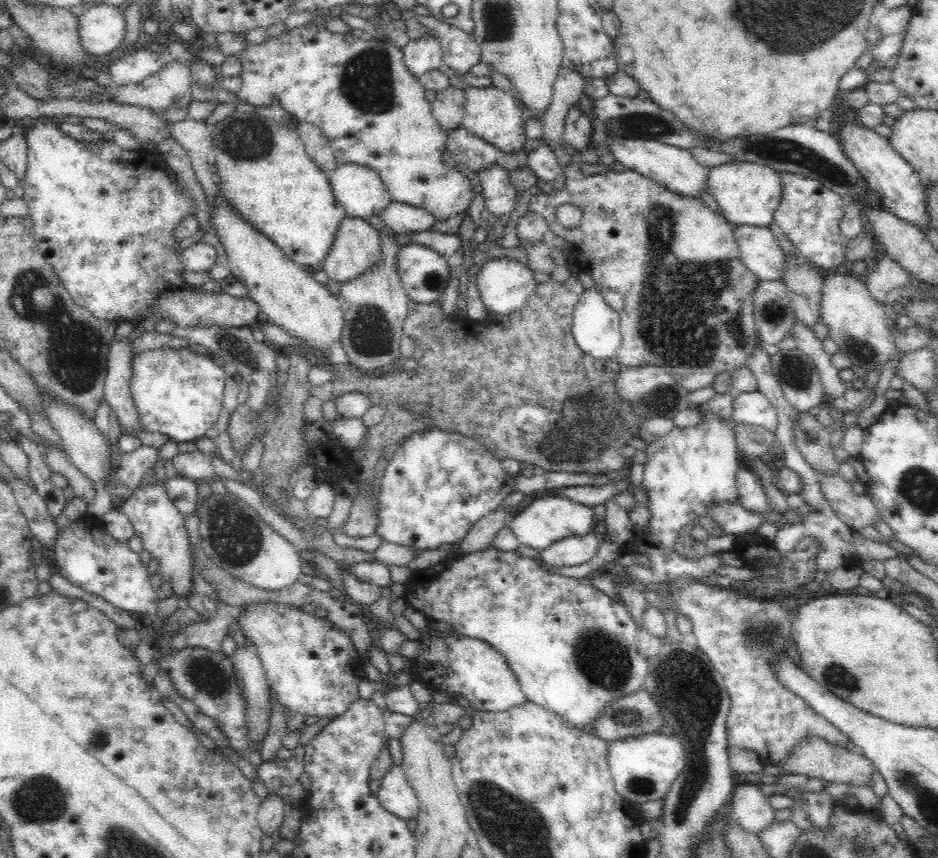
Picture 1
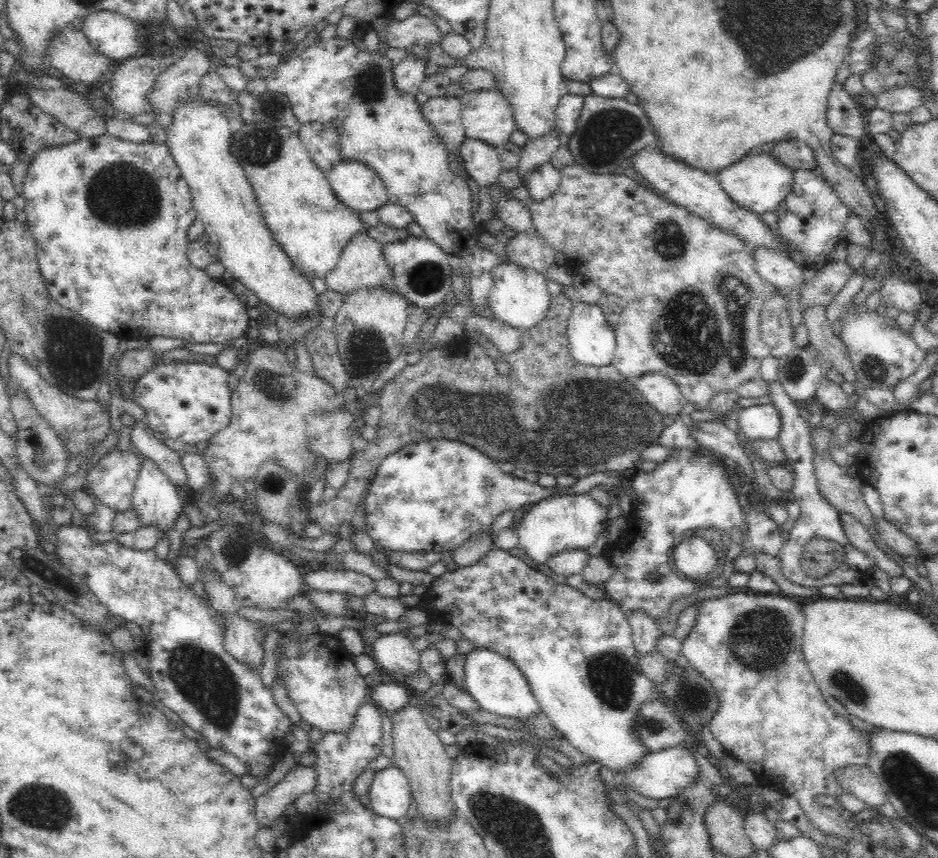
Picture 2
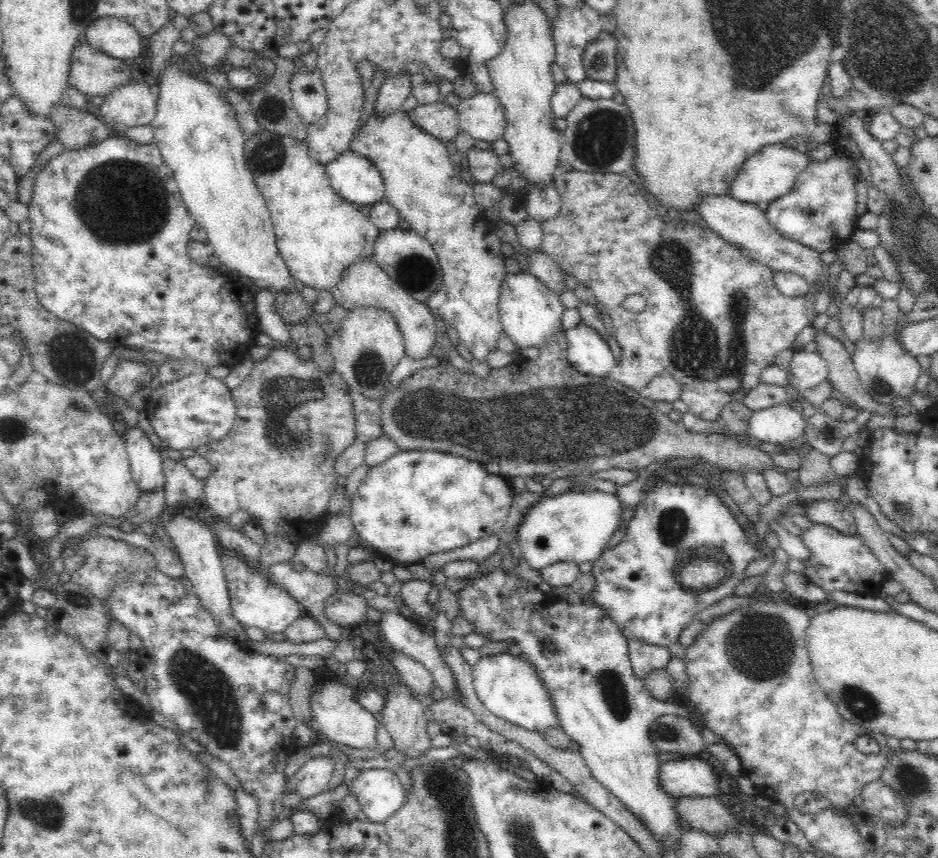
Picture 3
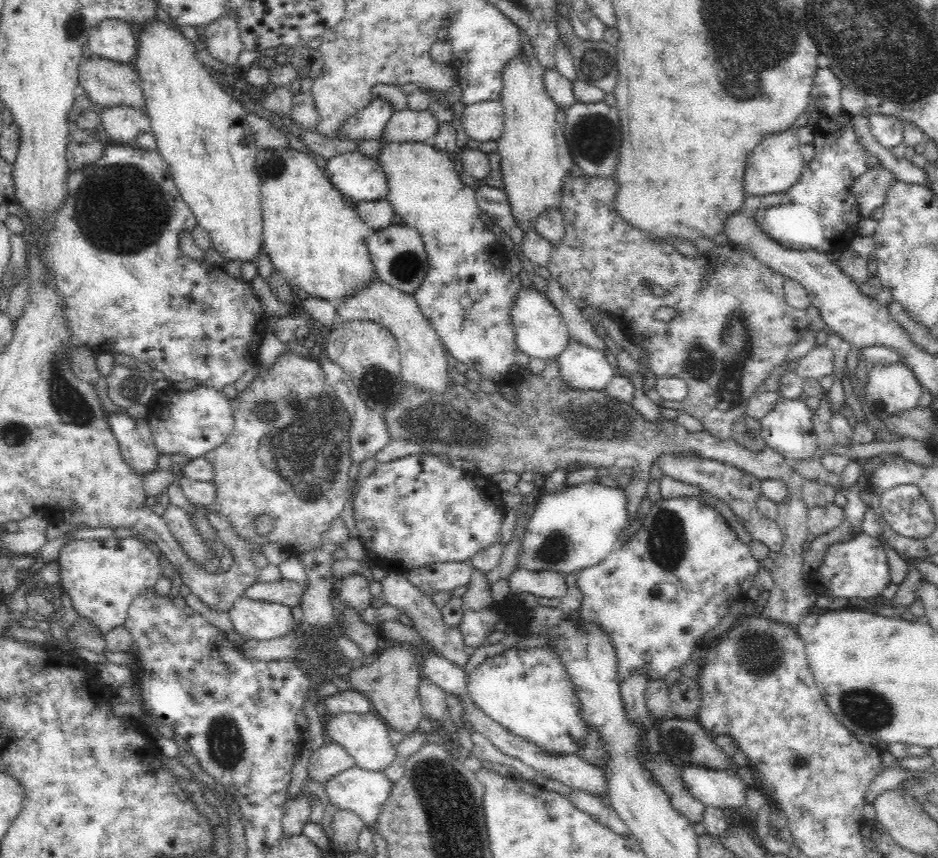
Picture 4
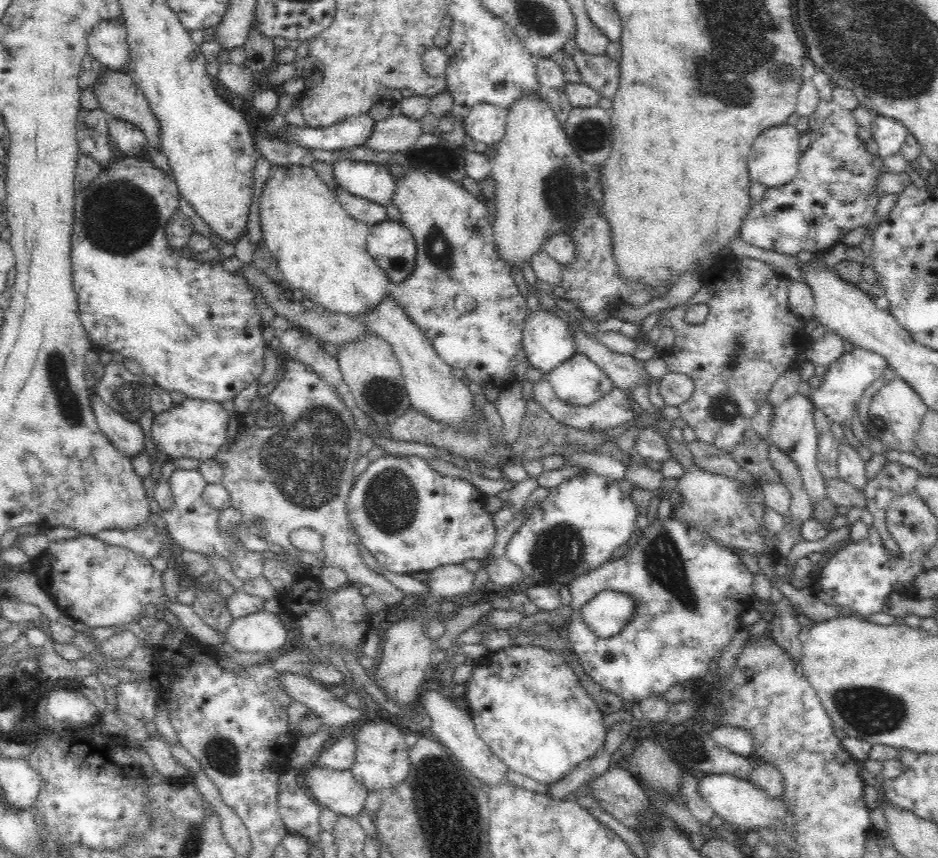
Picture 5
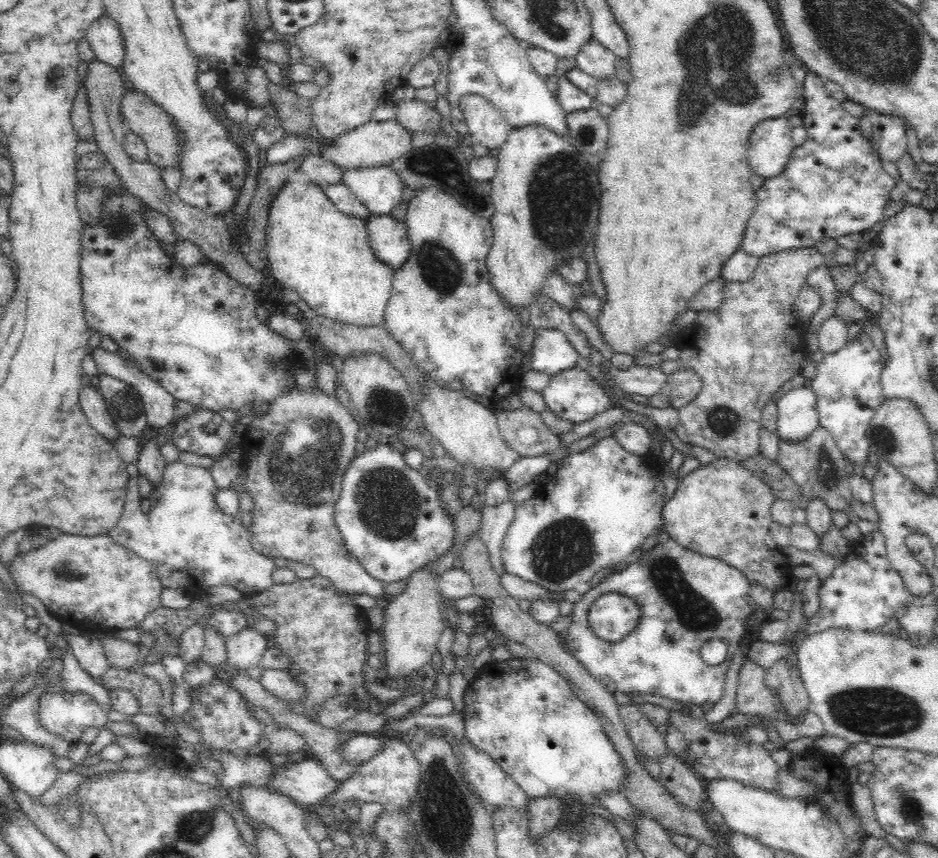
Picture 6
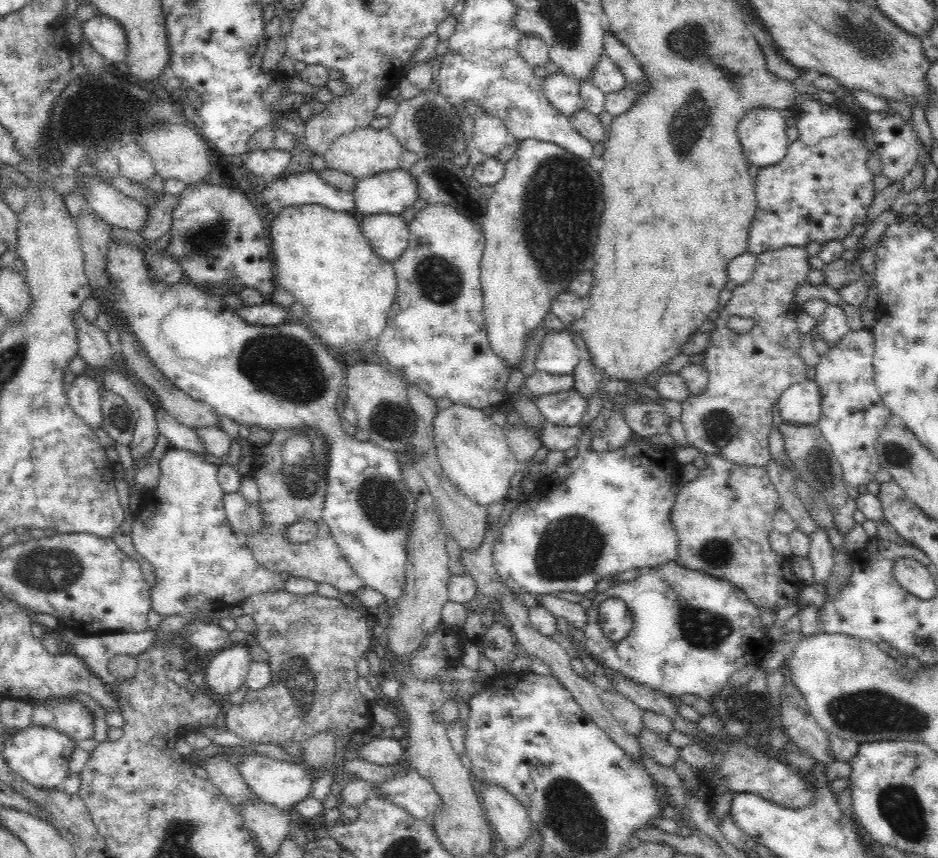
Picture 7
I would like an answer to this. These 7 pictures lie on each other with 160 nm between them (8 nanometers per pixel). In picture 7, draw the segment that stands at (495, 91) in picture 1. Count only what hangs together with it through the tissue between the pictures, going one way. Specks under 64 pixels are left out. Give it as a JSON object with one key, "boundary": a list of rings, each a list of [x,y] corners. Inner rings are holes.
{"boundary":[[[472,101],[466,102],[463,108],[474,117],[471,145],[478,147],[484,155],[495,157],[510,143],[511,137],[503,121],[484,114],[484,110]]]}

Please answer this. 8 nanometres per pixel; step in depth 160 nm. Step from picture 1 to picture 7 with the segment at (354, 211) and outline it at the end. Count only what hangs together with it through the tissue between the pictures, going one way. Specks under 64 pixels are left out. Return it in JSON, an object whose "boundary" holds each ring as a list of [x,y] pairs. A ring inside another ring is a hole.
{"boundary":[[[400,168],[357,179],[352,193],[358,216],[400,215],[404,210],[414,208],[413,204],[419,198],[416,180]]]}

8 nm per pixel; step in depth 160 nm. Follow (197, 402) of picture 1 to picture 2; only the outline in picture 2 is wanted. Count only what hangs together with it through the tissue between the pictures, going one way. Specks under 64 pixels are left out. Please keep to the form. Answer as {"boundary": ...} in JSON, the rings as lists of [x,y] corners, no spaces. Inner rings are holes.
{"boundary":[[[158,362],[152,370],[132,384],[129,398],[144,408],[151,429],[158,430],[164,436],[195,445],[211,439],[230,422],[233,413],[231,391],[227,383],[230,373],[219,365],[206,363]]]}

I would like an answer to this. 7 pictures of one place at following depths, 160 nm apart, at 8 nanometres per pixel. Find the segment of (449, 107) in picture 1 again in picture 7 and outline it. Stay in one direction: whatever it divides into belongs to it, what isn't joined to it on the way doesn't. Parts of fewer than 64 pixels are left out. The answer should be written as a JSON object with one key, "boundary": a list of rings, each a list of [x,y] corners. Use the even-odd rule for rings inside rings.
{"boundary":[[[368,126],[356,128],[352,132],[339,136],[322,156],[328,169],[344,171],[359,179],[379,172],[398,169],[402,151],[402,145],[390,133],[388,127],[384,130],[375,130]]]}

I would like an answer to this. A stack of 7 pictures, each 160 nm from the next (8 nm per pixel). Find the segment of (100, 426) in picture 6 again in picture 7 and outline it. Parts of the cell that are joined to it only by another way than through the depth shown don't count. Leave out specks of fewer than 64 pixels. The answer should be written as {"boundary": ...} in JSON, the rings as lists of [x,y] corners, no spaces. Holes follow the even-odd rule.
{"boundary":[[[75,376],[66,390],[66,401],[70,410],[78,415],[91,429],[100,427],[102,411],[100,396],[102,387],[89,376]]]}

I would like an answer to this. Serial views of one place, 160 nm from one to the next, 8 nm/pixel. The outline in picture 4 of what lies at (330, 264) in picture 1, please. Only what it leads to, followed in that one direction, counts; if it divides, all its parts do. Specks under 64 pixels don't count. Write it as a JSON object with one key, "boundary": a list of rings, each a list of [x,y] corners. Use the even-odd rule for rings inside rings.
{"boundary":[[[374,279],[356,295],[339,300],[336,317],[341,322],[368,320],[388,329],[398,343],[401,377],[405,386],[412,385],[432,395],[443,395],[454,386],[454,382],[448,376],[451,368],[448,366],[444,345],[440,342],[436,329],[422,315],[411,294],[392,288],[380,279]]]}

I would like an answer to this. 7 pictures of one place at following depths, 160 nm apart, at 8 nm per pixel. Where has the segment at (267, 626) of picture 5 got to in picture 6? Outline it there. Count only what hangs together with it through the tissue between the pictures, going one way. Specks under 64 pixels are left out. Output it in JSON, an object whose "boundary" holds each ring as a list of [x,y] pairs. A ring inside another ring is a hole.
{"boundary":[[[250,626],[243,628],[240,632],[229,636],[226,640],[226,672],[236,669],[238,671],[245,671],[249,668],[255,667],[261,663],[262,654],[268,646],[270,646],[269,636],[261,634]]]}

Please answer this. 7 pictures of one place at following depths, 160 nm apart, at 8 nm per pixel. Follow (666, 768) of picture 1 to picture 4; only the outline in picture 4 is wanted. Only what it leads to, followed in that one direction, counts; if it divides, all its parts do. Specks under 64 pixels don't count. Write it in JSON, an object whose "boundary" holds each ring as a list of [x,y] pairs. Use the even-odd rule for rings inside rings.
{"boundary":[[[686,765],[685,768],[681,768],[681,775],[690,794],[705,806],[735,808],[736,812],[747,808],[746,793],[750,787],[735,770],[714,770]]]}

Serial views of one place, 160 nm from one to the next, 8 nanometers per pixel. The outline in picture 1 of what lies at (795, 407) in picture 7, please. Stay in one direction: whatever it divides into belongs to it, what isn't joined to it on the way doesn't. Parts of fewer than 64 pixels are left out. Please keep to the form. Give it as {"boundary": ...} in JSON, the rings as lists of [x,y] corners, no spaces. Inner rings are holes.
{"boundary":[[[760,391],[734,393],[732,416],[738,424],[762,426],[773,433],[778,424],[776,409]]]}

